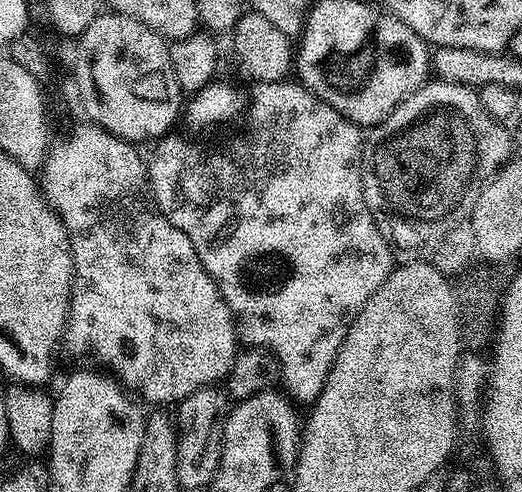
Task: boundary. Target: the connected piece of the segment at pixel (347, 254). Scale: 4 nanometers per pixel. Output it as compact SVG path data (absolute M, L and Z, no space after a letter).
M288 79L273 83L260 81L254 88L255 90L249 93L249 104L245 110L247 141L251 145L241 146L239 153L210 153L209 150L202 149L201 146L194 145L193 142L186 141L183 137L164 136L154 146L156 149L151 161L149 157L147 180L155 205L163 212L165 219L169 219L173 227L177 227L177 231L189 235L189 243L193 243L193 251L197 251L197 259L201 259L201 267L205 267L213 283L217 283L229 311L236 319L237 336L240 342L247 347L267 349L270 353L274 353L275 358L279 360L279 376L287 396L300 406L310 407L321 395L325 379L335 365L337 351L349 327L355 322L357 315L365 307L365 303L369 303L373 291L377 291L377 287L381 287L381 283L385 283L385 279L391 274L393 249L383 232L379 230L379 225L373 219L365 203L363 194L365 137L360 126L345 119L345 115L333 111L329 103L325 103L320 97L309 92L303 84L296 83L294 80Z

